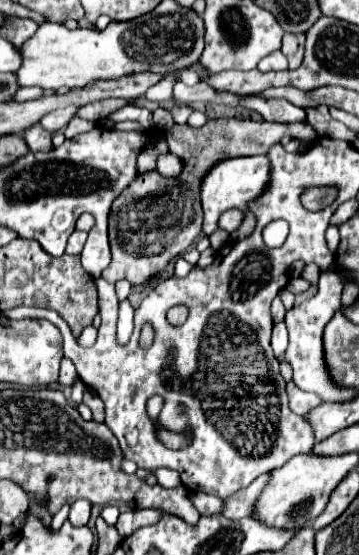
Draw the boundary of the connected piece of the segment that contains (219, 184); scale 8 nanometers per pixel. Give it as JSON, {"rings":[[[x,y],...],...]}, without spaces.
{"rings":[[[265,155],[255,157],[231,157],[229,161],[219,161],[219,165],[213,165],[201,181],[201,205],[205,213],[203,221],[203,235],[211,237],[211,233],[217,229],[219,215],[227,209],[243,209],[247,211],[247,203],[259,197],[269,183],[269,161]]]}

